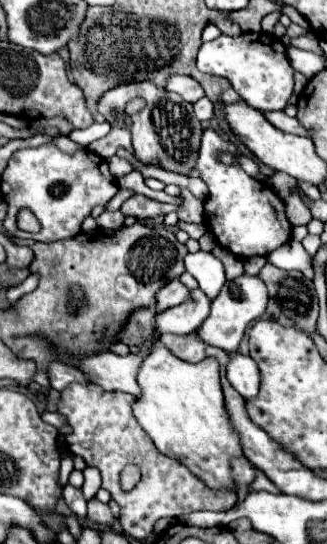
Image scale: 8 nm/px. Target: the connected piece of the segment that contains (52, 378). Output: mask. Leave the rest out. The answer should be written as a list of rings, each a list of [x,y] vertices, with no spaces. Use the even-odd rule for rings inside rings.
[[[59,361],[49,363],[49,367],[47,367],[47,375],[49,375],[49,383],[51,383],[51,387],[57,389],[57,391],[63,391],[63,389],[65,389],[69,383],[73,383],[73,381],[87,383],[85,375],[79,375],[77,369],[73,369],[73,367],[69,367],[69,365],[63,365],[63,363],[59,363]]]

